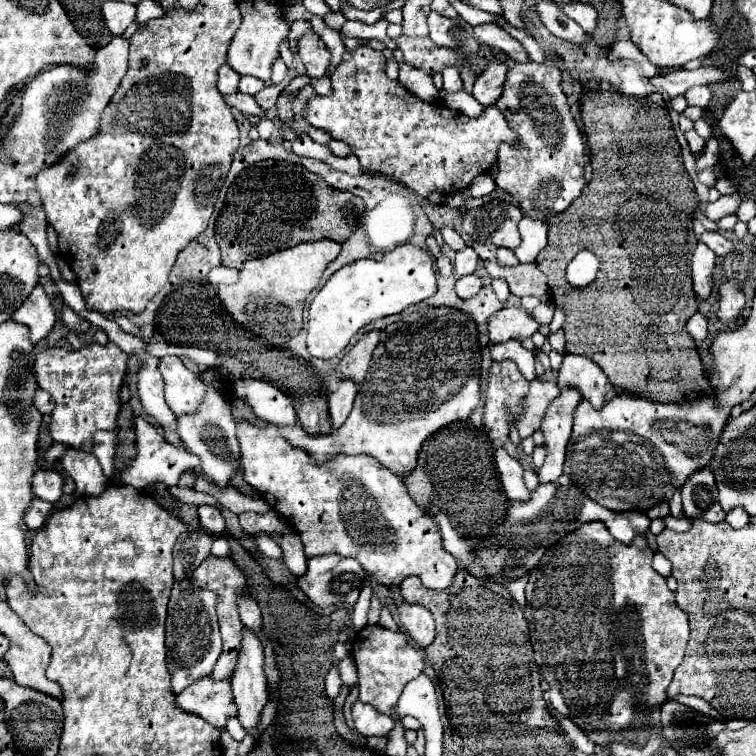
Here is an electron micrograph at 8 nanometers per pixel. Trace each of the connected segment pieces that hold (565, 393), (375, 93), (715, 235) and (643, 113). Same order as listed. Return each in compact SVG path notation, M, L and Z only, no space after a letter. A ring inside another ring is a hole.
M560 387L560 395L550 403L542 419L542 433L546 439L548 453L542 469L538 471L540 483L550 483L562 473L566 443L570 439L572 429L572 411L580 399L582 399L580 389Z
M358 47L356 53L346 51L342 63L332 75L332 97L318 95L310 99L304 111L304 117L310 125L330 131L334 139L346 141L352 147L352 153L360 159L362 169L394 177L422 197L428 197L432 191L454 193L466 189L476 175L486 173L492 167L500 143L516 141L506 117L494 105L486 107L478 119L470 119L458 111L448 109L444 103L424 103L398 81L390 81L384 73L384 65L386 57L370 47Z
M704 231L704 233L700 235L700 241L706 243L716 255L722 255L722 257L734 251L734 245L732 245L724 235L720 235L718 231Z
M586 91L582 95L582 121L588 133L588 151L594 175L592 181L584 185L580 197L564 213L548 219L548 245L536 259L536 265L544 269L544 275L548 277L552 301L556 305L562 303L566 313L566 351L588 355L604 369L610 383L622 391L656 403L690 403L700 395L708 395L710 389L698 351L686 349L696 349L696 343L690 337L688 343L682 343L680 347L674 345L678 341L670 341L672 347L668 347L658 329L668 327L670 333L686 335L684 323L698 309L690 273L692 253L698 243L692 231L698 195L686 171L686 165L694 163L694 155L688 149L684 133L672 123L662 97L636 99L616 91ZM582 247L594 251L600 259L600 271L590 285L578 289L566 281L566 265Z

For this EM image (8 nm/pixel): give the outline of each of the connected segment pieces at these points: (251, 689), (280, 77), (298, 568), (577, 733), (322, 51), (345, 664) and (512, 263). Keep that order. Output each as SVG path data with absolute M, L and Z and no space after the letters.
M242 629L242 647L232 673L232 691L238 705L238 719L248 733L258 737L256 725L262 707L268 701L264 675L264 649L260 637L250 629Z
M278 59L276 65L272 67L272 83L278 85L278 83L282 83L286 77L288 77L288 67L286 67L286 63L284 63L282 59Z
M292 533L292 537L282 541L282 561L294 575L300 575L306 569L306 555L298 533Z
M562 719L560 721L560 729L572 739L572 743L574 743L574 747L576 749L580 749L582 753L586 753L586 755L592 755L594 753L594 743L588 739L588 735L578 727L578 725L574 725L570 719Z
M308 31L302 39L300 39L300 51L298 51L302 63L304 63L304 69L306 69L306 75L312 77L312 79L318 79L326 73L328 69L328 63L330 63L330 53L324 45L324 41L314 35L314 31Z
M346 657L346 659L340 659L338 665L336 665L338 673L340 673L340 679L344 685L348 685L350 689L356 685L356 679L358 679L358 669L356 669L356 663L354 659Z
M500 247L500 249L496 251L496 259L498 259L498 263L500 263L502 267L516 267L516 265L518 265L518 259L516 259L514 251L510 251L510 249L506 249L506 247Z

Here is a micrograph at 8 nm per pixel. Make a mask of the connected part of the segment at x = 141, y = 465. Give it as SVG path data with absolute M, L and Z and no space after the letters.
M134 417L132 419L132 429L136 433L136 451L138 452L133 462L124 471L121 472L121 481L126 485L132 485L136 489L142 489L150 483L166 483L166 485L176 485L178 477L184 471L196 469L200 465L200 459L188 451L176 449L174 445L170 445L166 439L162 439L162 435L158 433L158 429L148 423L142 417Z

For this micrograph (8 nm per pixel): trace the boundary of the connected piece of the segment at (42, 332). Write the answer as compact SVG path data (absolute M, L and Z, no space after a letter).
M42 285L34 287L34 291L28 295L28 299L22 303L22 307L14 313L12 319L30 327L30 337L34 343L38 343L50 333L56 321L56 311Z

